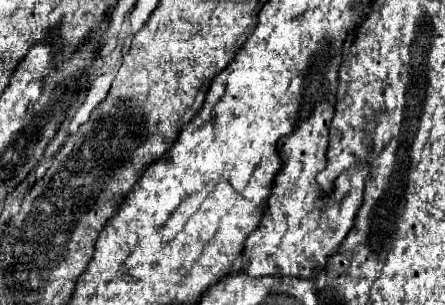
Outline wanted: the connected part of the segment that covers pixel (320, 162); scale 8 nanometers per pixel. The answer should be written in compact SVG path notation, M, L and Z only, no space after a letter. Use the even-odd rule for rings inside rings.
M320 101L318 107L312 111L312 115L302 121L292 135L284 137L280 141L280 157L284 159L282 171L276 175L274 181L274 191L268 199L268 209L264 213L264 219L260 221L260 229L252 233L252 237L246 239L246 247L242 253L242 263L240 263L240 273L248 273L250 277L300 277L300 279L314 279L326 265L326 257L338 249L338 245L344 241L344 237L350 233L354 225L354 217L362 205L362 193L364 193L364 179L368 169L366 167L354 167L348 173L342 173L336 179L332 195L328 199L324 197L322 203L324 207L318 211L316 209L316 197L320 195L320 189L316 185L316 175L326 167L326 147L328 147L328 129L332 121L334 109L330 107L328 101Z

